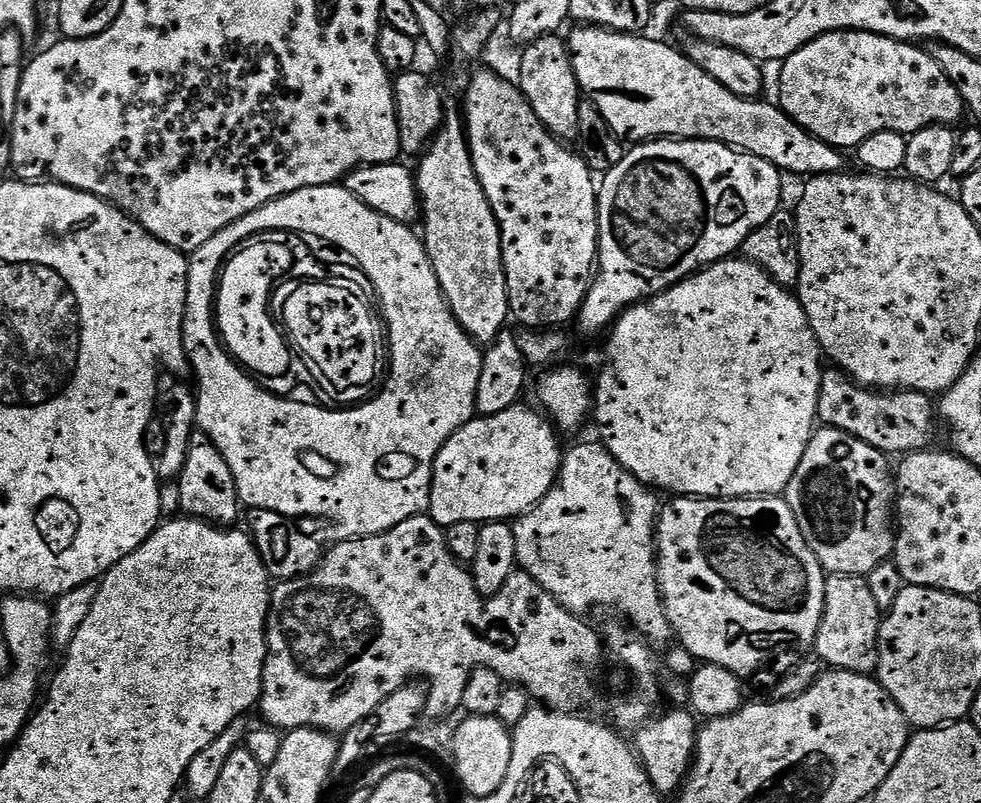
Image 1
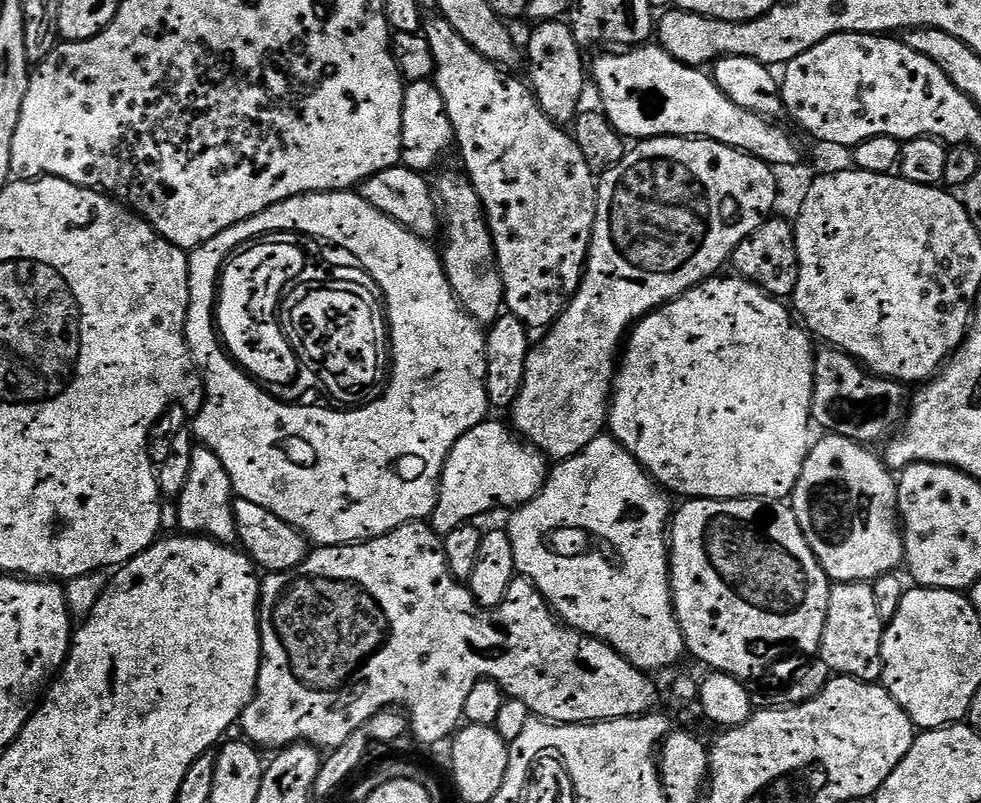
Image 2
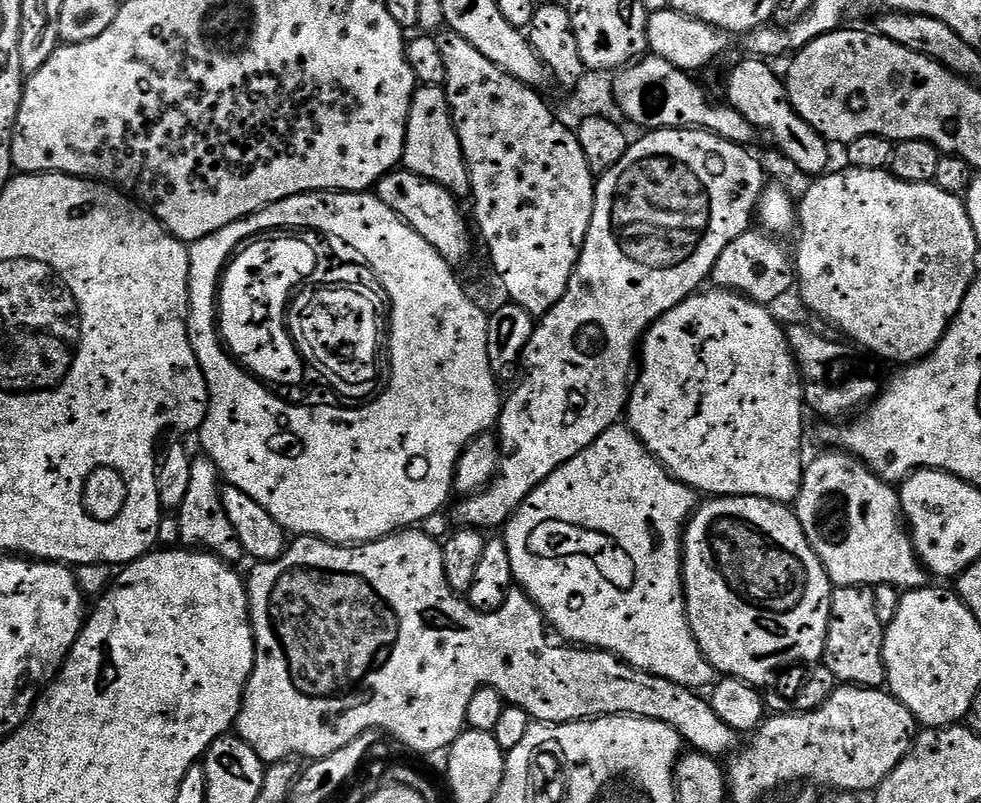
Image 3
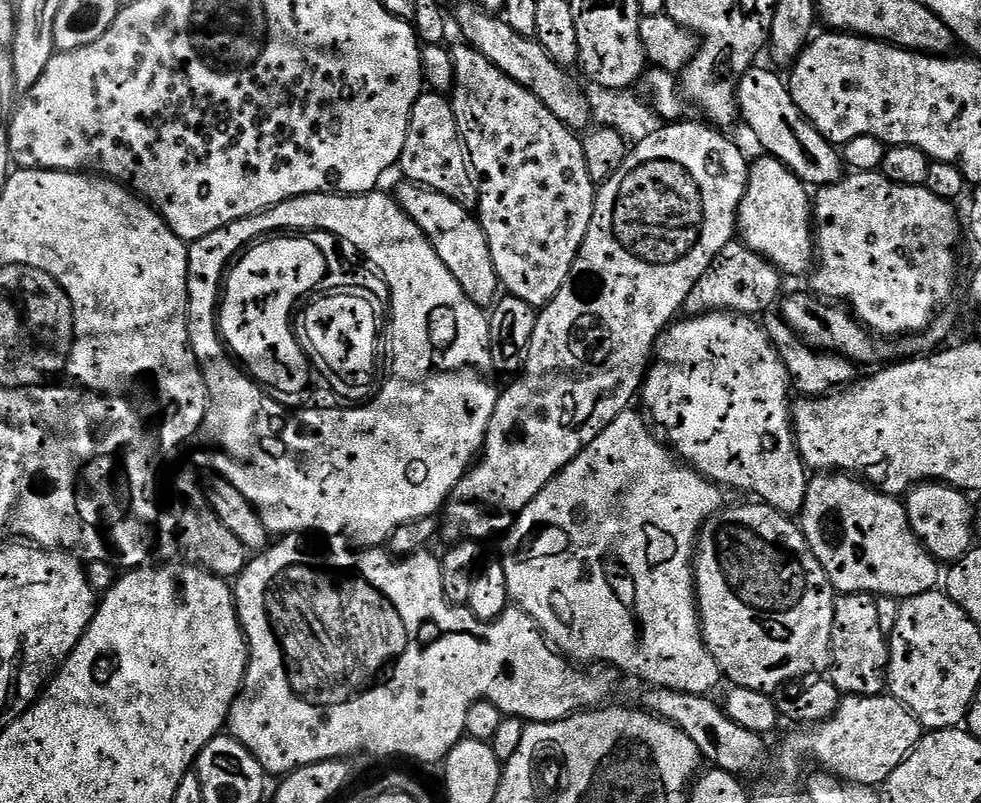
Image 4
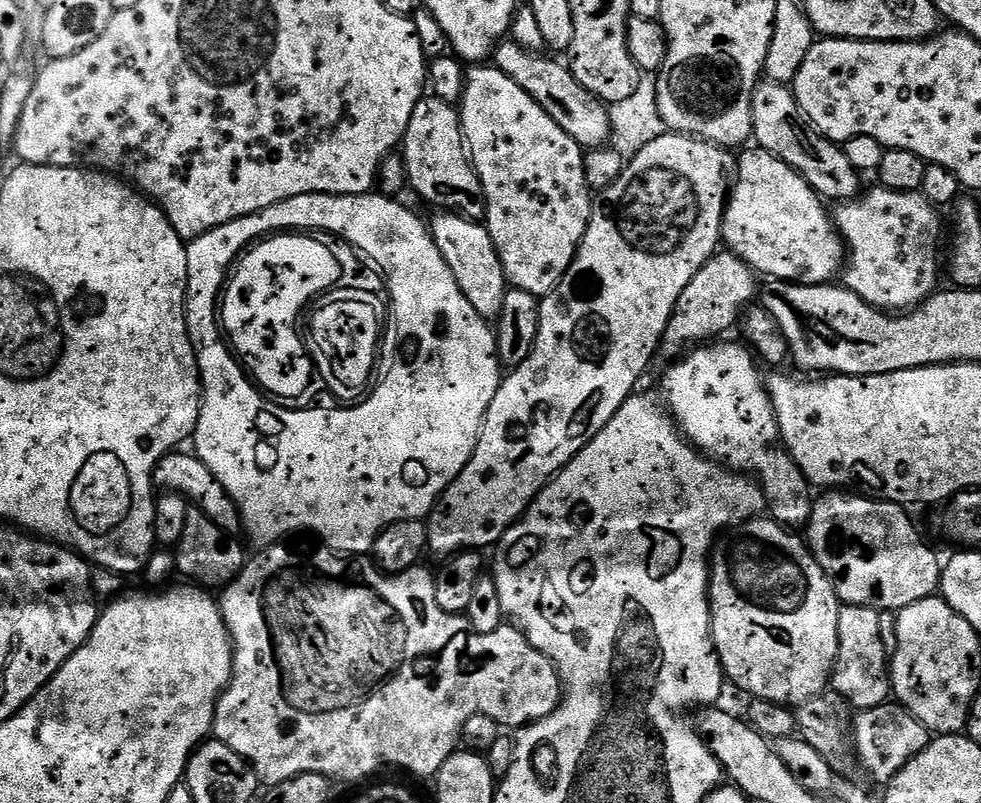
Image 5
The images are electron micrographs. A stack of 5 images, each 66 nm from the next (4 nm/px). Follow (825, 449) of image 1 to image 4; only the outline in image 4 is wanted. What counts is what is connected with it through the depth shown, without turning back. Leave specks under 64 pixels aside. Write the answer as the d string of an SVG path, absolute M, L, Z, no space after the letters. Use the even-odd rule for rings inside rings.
M816 474L813 475L808 482L808 493L806 494L806 502L802 509L802 517L803 516L802 527L804 529L804 536L808 540L808 544L812 547L812 553L816 555L818 562L826 570L828 581L832 583L837 593L868 592L870 595L877 598L883 598L883 596L897 596L897 601L903 602L907 600L909 596L917 596L923 592L931 592L939 585L936 584L939 580L941 583L941 565L924 549L924 545L921 544L918 537L912 533L912 527L908 521L907 507L895 496L888 496L884 492L878 492L867 483L861 482L859 479L853 478L848 474Z

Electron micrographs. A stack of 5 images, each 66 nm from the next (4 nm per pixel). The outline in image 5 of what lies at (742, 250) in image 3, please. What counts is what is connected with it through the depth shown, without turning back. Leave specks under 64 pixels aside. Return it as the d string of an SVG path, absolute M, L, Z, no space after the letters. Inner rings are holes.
M727 250L717 251L712 256L702 270L698 272L690 280L690 286L686 286L686 290L682 292L682 298L676 303L676 308L672 311L670 322L664 331L664 337L660 339L659 355L665 356L668 362L675 361L677 358L683 357L689 350L703 345L705 342L711 341L713 338L720 338L728 327L735 325L739 321L742 313L753 303L752 300L757 299L758 288L756 292L757 273L752 271L752 267L742 258L738 258L734 253Z

